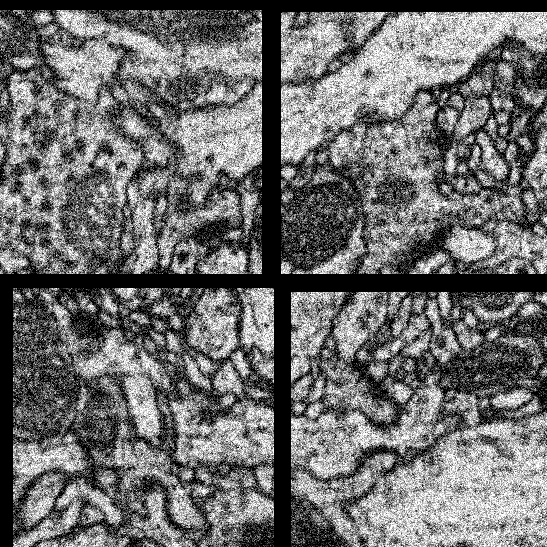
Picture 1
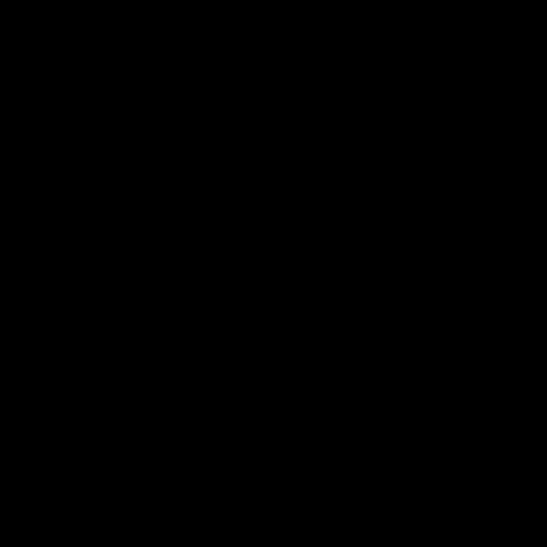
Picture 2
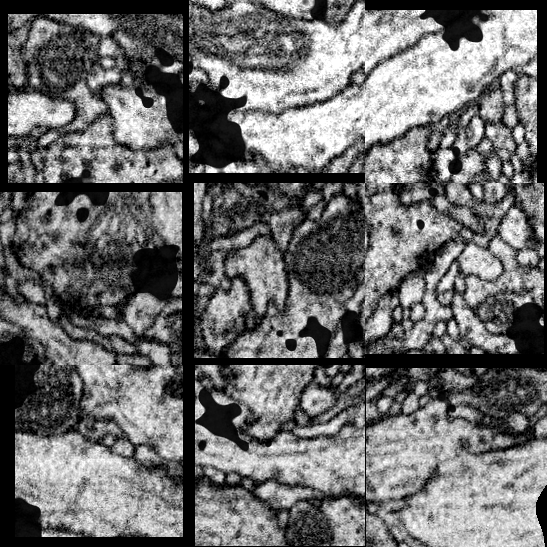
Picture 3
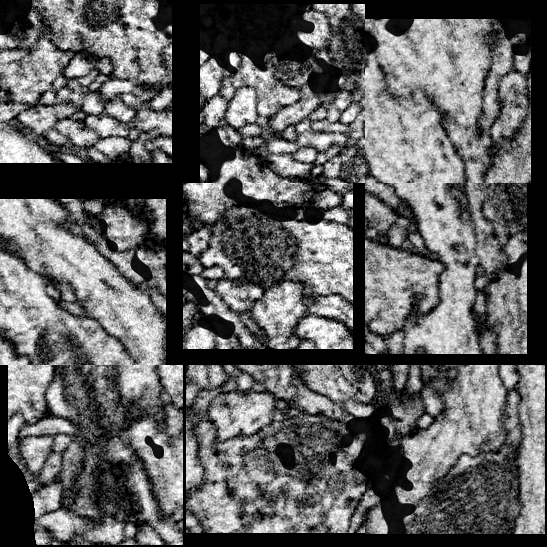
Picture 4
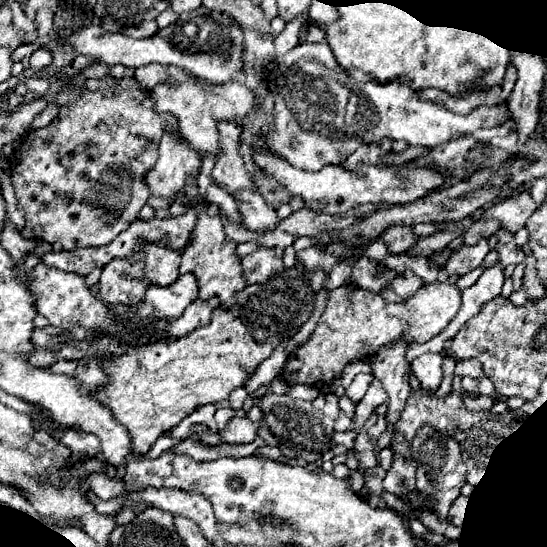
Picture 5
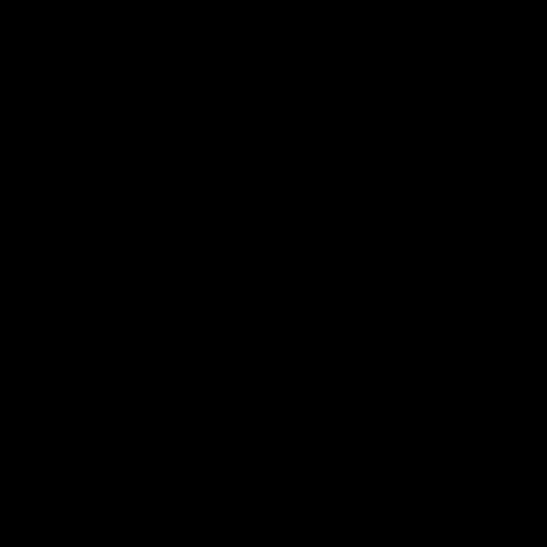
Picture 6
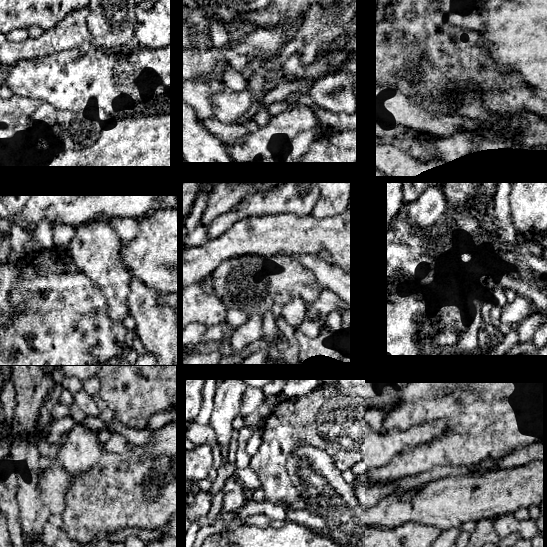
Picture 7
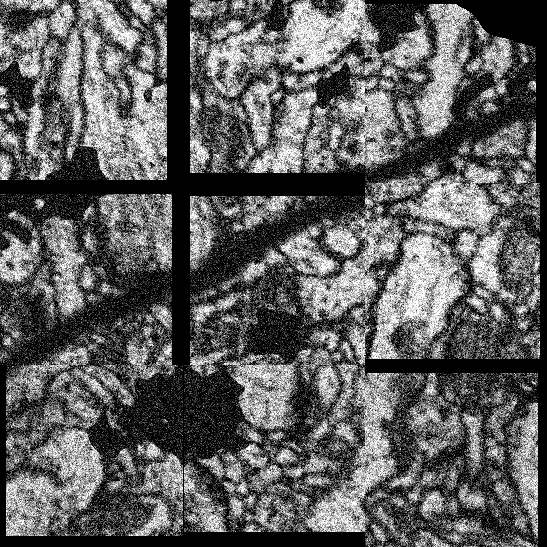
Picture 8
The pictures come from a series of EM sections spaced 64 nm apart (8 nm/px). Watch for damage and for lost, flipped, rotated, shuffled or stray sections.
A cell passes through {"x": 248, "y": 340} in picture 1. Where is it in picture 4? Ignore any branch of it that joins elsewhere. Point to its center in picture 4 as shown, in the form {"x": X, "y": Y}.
{"x": 284, "y": 305}

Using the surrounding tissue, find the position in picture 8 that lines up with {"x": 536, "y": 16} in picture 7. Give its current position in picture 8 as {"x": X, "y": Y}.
{"x": 31, "y": 512}

